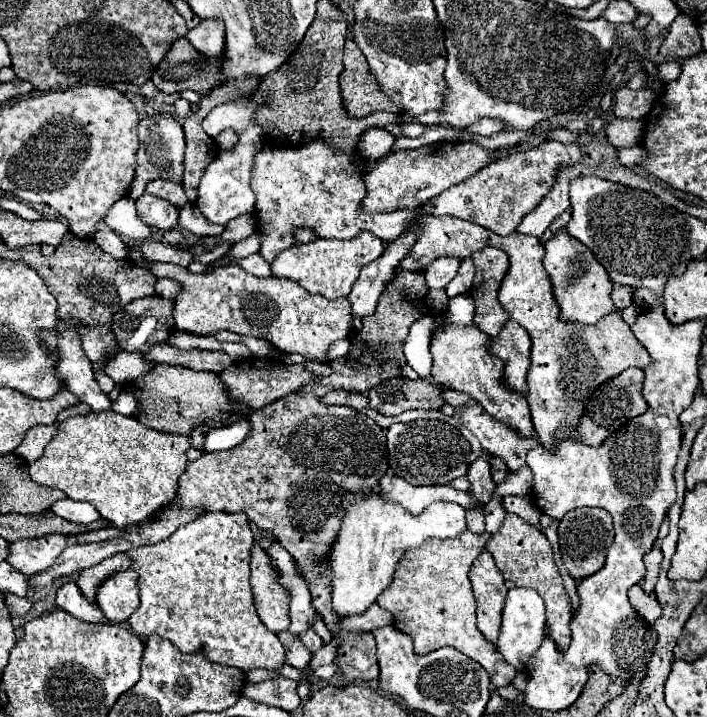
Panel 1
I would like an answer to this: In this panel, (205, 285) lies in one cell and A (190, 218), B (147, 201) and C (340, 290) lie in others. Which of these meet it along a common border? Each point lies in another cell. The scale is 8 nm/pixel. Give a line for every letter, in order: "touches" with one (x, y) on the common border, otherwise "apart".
A: apart
B: apart
C: touches (306, 288)

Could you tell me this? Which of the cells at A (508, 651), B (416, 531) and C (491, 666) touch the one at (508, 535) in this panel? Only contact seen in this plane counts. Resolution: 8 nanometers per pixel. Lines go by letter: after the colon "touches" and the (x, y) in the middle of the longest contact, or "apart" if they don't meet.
A: touches (540, 596)
B: apart
C: touches (486, 541)

